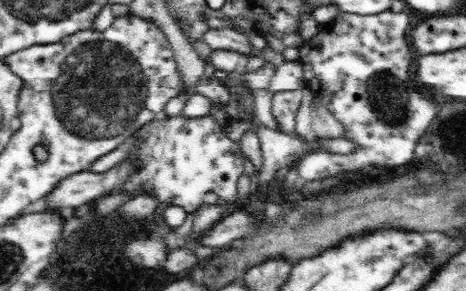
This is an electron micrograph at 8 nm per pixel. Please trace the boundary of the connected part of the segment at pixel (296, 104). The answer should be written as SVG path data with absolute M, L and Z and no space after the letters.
M301 90L275 93L271 103L271 113L280 133L295 134L296 115L302 103Z

